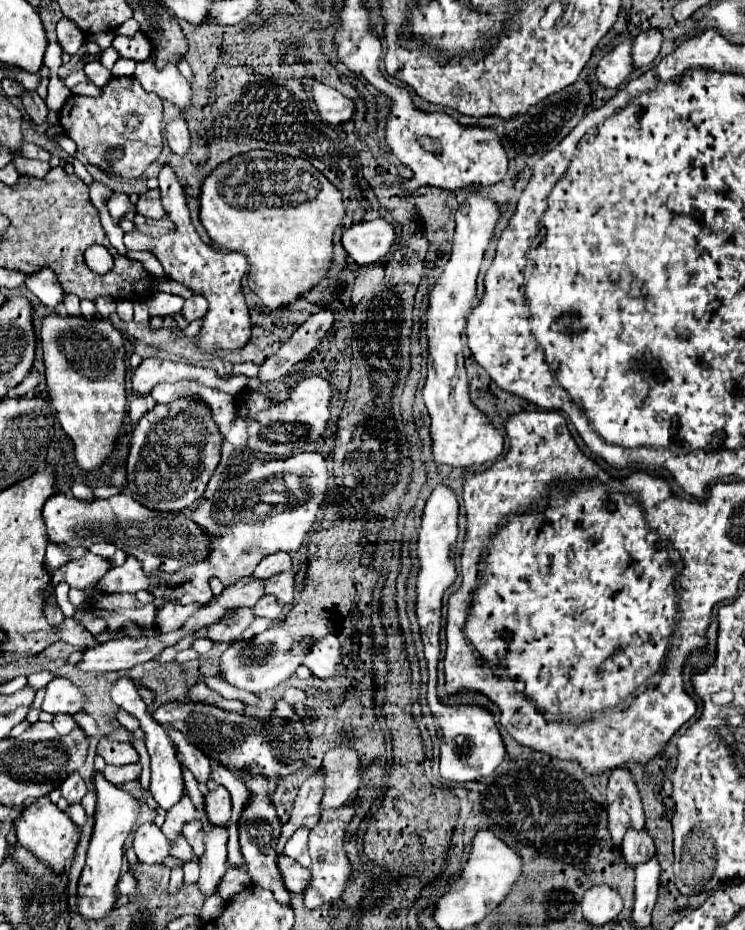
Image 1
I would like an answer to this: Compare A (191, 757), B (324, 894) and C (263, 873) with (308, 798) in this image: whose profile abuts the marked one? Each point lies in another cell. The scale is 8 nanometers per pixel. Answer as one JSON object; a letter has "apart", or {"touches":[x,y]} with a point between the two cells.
{"A":"apart","B":{"touches":[317,820]},"C":{"touches":[278,838]}}

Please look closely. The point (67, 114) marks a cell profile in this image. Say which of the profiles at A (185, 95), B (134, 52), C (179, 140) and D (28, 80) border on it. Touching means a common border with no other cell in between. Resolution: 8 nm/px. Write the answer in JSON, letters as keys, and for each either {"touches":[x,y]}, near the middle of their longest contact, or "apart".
{"A":{"touches":[146,89]},"B":"apart","C":{"touches":[164,132]},"D":"apart"}

